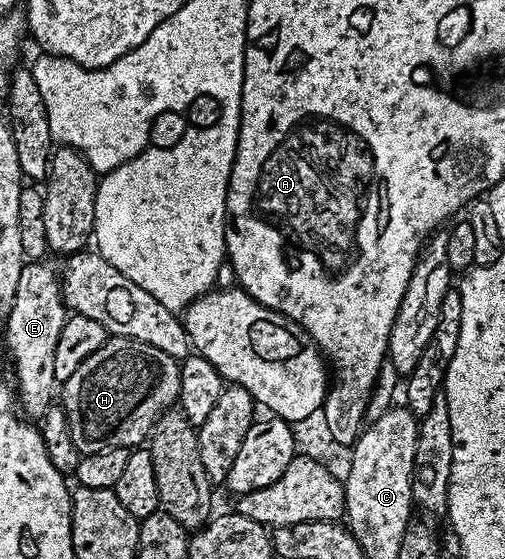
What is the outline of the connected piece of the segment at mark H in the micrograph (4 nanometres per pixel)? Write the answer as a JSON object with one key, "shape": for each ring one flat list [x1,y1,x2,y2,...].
{"shape":[[108,337,107,342,89,360,85,360,61,384,63,399,61,405,67,417,69,432,73,436,73,444,78,448,80,455,101,452,109,448,139,448,150,439,153,424,161,415,166,414,178,403,181,376,179,375,180,363,176,359,165,356,157,348,149,344,134,342,128,338]]}

